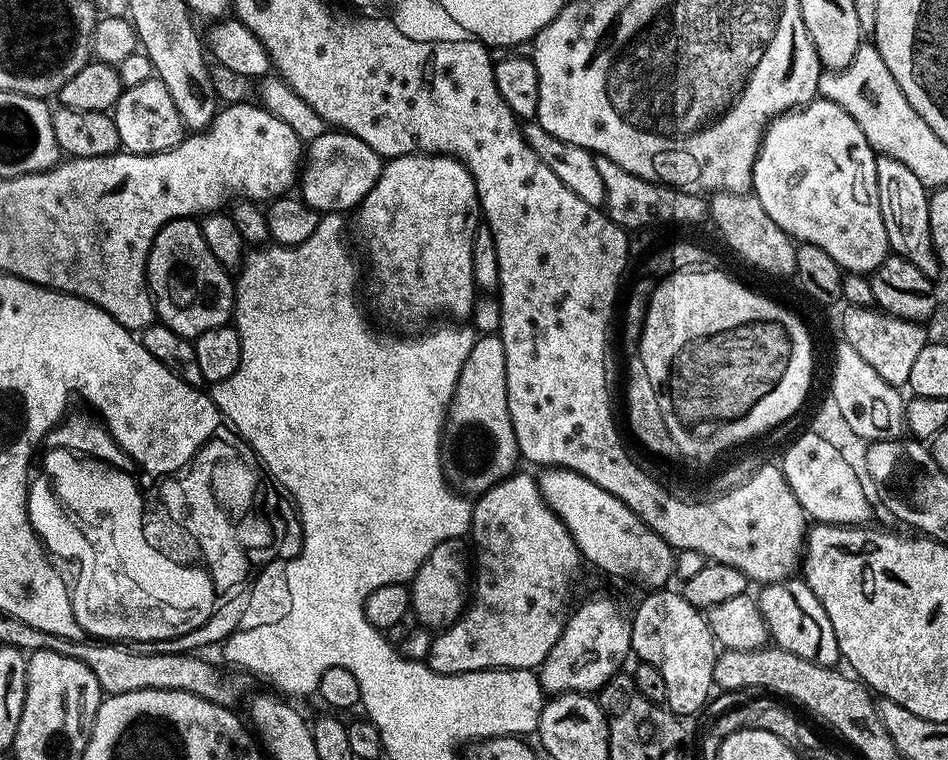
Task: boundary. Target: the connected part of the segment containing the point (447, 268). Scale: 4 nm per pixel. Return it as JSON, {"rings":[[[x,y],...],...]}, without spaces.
{"rings":[[[413,154],[411,156],[394,156],[383,165],[381,176],[374,182],[373,188],[355,209],[356,228],[364,239],[364,252],[368,255],[368,272],[366,268],[366,284],[368,280],[368,296],[376,307],[376,312],[384,320],[392,324],[400,324],[405,320],[408,324],[420,324],[431,316],[464,316],[471,317],[478,289],[472,280],[472,243],[478,227],[478,201],[476,183],[466,166],[452,156],[435,154]]]}

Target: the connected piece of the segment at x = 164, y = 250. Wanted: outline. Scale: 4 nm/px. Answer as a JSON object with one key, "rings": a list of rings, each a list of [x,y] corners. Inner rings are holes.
{"rings":[[[195,219],[172,220],[154,238],[148,255],[148,287],[154,301],[154,312],[170,330],[180,336],[195,338],[211,328],[222,328],[229,323],[234,312],[234,280],[229,269],[222,267],[218,258],[210,254],[206,238],[202,238],[200,225]]]}

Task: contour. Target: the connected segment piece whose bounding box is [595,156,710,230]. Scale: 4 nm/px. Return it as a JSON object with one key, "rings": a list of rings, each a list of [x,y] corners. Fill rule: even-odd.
{"rings":[[[596,156],[598,172],[605,186],[603,207],[606,214],[625,230],[644,230],[655,224],[700,224],[709,219],[710,204],[703,195],[695,192],[682,192],[678,188],[670,188],[667,184],[656,184],[653,180],[643,180],[628,170],[622,170],[610,158]]]}

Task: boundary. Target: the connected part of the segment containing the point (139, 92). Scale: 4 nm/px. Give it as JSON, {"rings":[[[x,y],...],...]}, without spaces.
{"rings":[[[158,78],[147,80],[133,88],[125,88],[120,93],[111,117],[118,126],[121,149],[126,152],[137,152],[139,156],[149,156],[155,152],[170,150],[178,146],[186,135],[178,106],[174,104],[170,90]]]}

